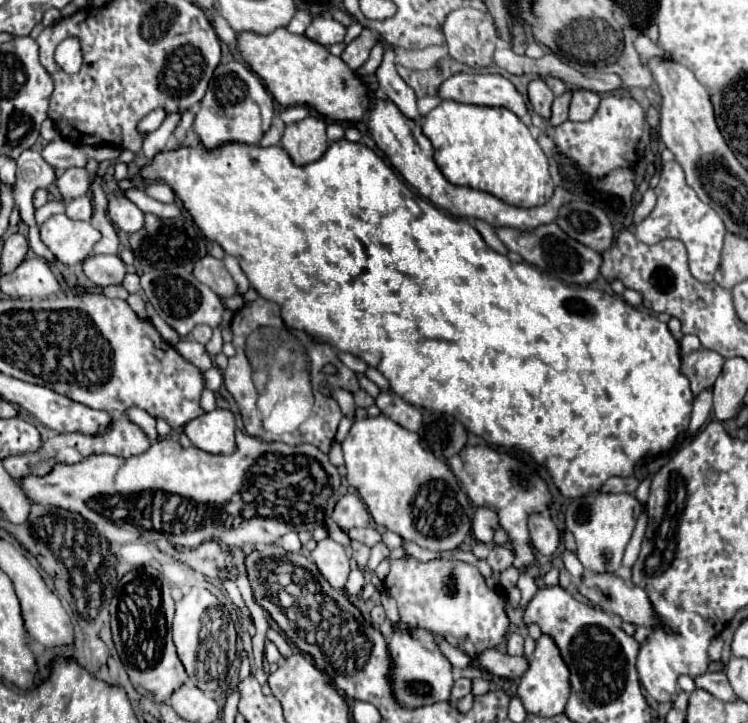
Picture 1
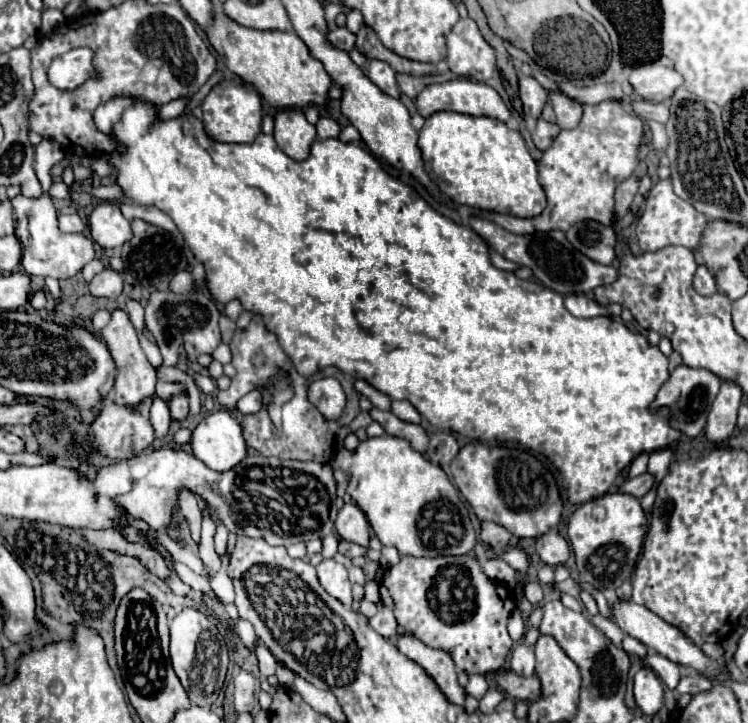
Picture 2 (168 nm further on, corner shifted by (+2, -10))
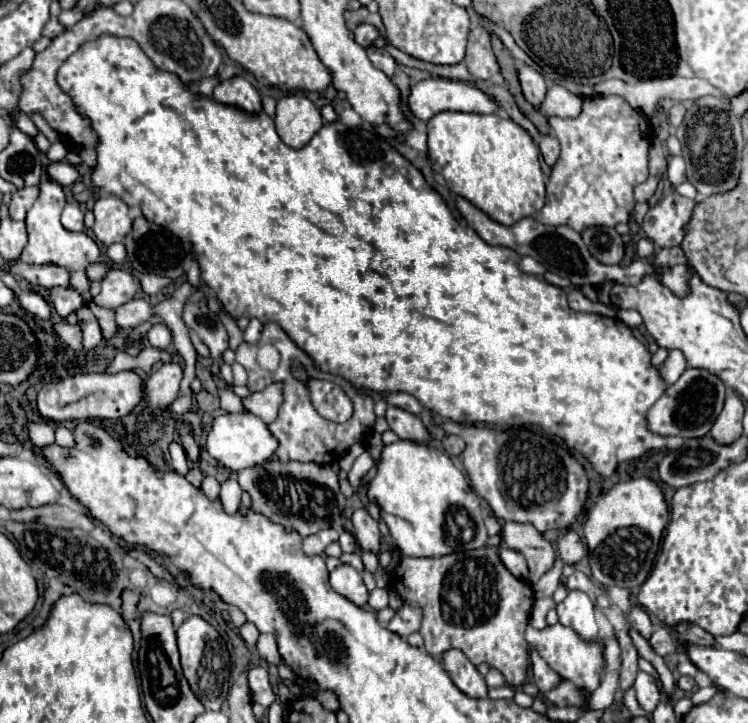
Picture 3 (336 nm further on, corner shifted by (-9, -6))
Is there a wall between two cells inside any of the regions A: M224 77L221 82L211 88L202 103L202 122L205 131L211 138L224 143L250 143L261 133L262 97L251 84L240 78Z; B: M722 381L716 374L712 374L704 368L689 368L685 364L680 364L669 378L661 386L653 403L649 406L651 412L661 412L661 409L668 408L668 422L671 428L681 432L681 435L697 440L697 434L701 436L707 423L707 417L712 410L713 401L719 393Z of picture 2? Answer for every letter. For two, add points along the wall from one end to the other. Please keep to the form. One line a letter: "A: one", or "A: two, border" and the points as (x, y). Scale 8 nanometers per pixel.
A: one
B: one

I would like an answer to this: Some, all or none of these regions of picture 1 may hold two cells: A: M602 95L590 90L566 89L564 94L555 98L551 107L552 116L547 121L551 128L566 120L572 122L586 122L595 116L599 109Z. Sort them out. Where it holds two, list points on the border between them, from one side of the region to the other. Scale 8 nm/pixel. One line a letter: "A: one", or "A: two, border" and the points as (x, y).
A: two, border (572, 89), (568, 107), (568, 119)

